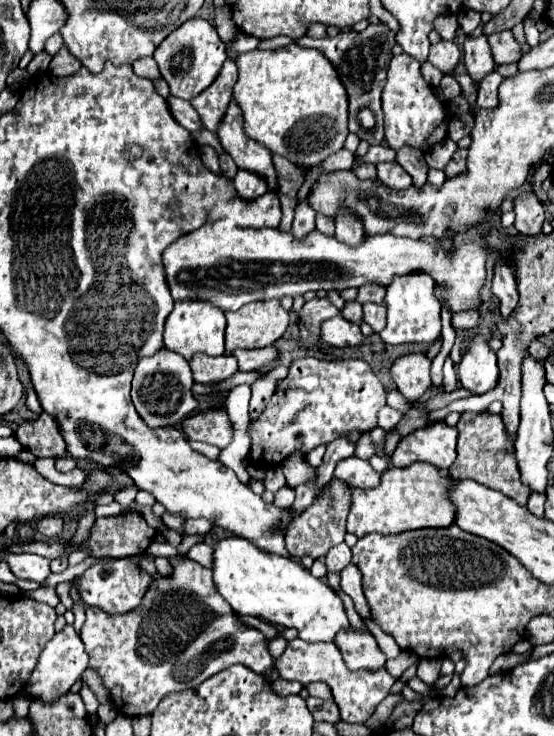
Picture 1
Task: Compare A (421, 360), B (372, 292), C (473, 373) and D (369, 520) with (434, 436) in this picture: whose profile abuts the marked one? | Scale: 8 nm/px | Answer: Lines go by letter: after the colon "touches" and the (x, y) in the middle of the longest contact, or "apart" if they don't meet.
A: apart
B: apart
C: apart
D: touches (421, 461)

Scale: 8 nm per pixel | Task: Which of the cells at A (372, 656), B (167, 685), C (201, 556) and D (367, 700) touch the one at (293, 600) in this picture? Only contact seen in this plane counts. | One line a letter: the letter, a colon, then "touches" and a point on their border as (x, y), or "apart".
A: touches (341, 632)
B: touches (221, 595)
C: touches (212, 557)
D: touches (314, 642)

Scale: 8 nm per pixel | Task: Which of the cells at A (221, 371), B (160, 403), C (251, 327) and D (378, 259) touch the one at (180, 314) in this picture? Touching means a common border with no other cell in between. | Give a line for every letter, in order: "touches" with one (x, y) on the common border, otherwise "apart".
A: touches (205, 354)
B: touches (176, 353)
C: touches (225, 330)
D: touches (201, 300)

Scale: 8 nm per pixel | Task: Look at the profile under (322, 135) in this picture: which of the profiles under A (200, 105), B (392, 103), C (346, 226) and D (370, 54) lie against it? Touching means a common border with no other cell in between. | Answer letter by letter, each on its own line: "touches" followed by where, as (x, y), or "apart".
A: touches (236, 80)
B: apart
C: apart
D: touches (338, 77)

